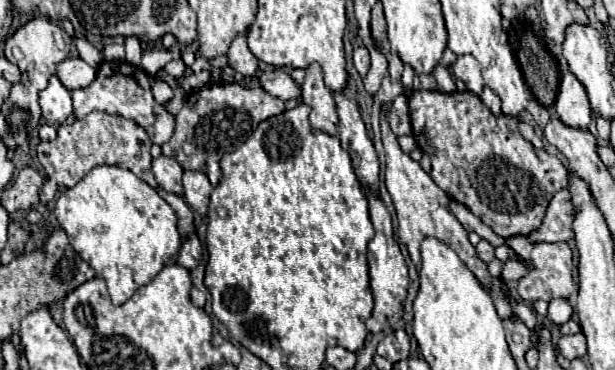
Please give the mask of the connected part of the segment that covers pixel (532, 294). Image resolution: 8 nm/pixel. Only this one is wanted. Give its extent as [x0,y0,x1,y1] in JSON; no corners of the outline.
[507,235,575,303]

